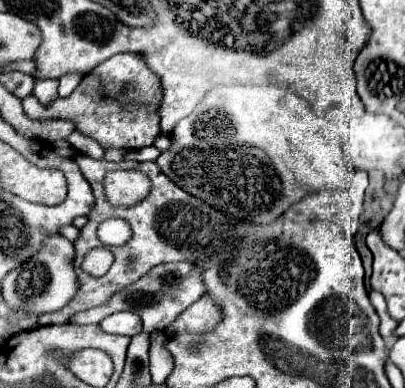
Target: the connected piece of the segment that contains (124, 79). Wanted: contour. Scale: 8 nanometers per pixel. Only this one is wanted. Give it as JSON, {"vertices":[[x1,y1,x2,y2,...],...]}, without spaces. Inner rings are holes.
{"vertices":[[120,53,106,59,90,75,86,75,82,79,82,85,78,85,70,97,60,97,52,105,44,107,34,95,28,95,24,97,22,105,24,113,30,119,72,119,80,133,96,139,102,147,140,149,152,145,154,137,160,133,160,91,160,79,146,67,140,55]]}

